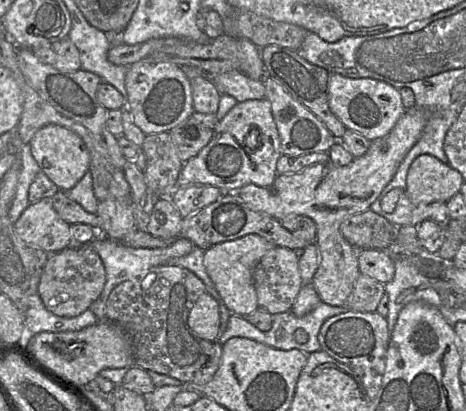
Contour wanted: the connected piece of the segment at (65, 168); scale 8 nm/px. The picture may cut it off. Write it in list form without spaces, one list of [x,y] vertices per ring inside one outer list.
[[[48,124],[40,128],[29,142],[31,153],[46,176],[62,191],[73,188],[89,171],[90,154],[83,140],[70,129]]]

